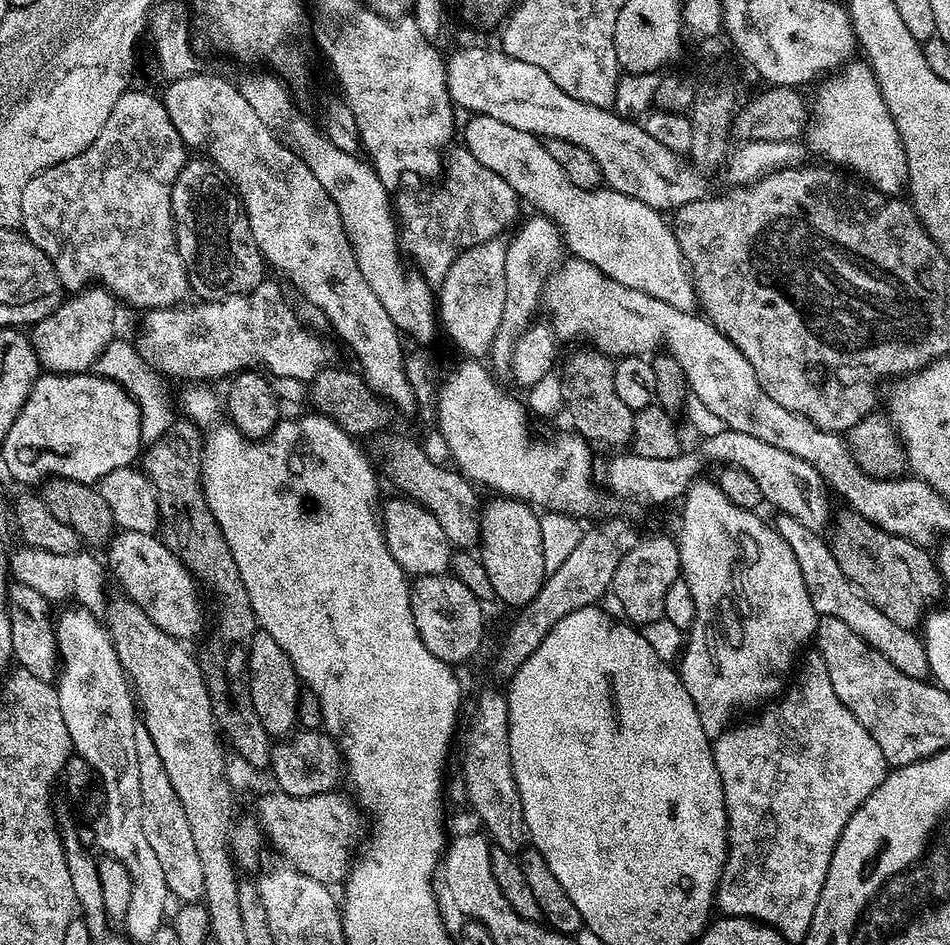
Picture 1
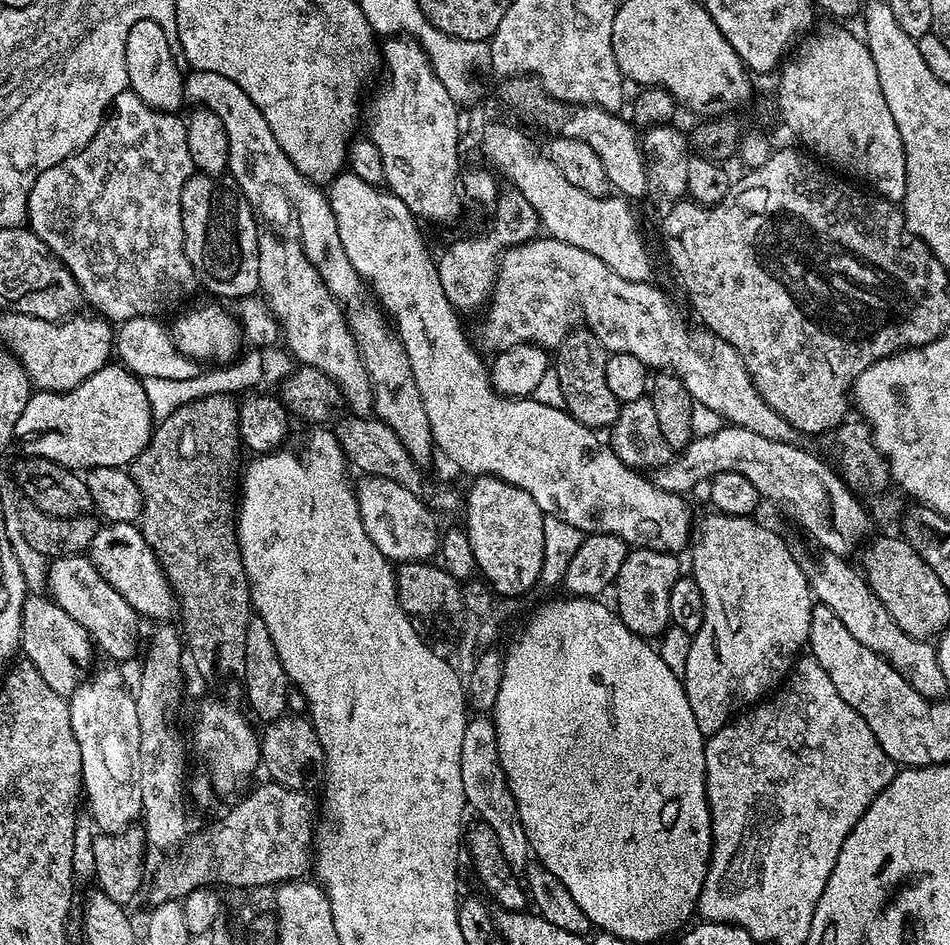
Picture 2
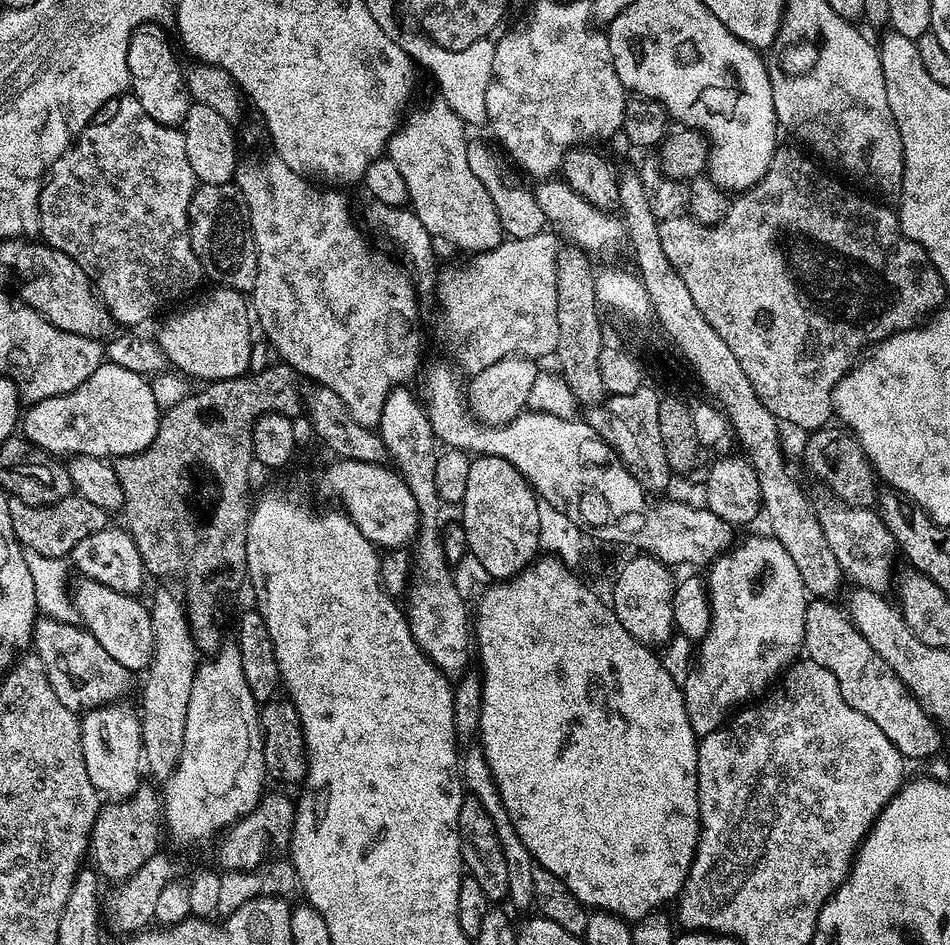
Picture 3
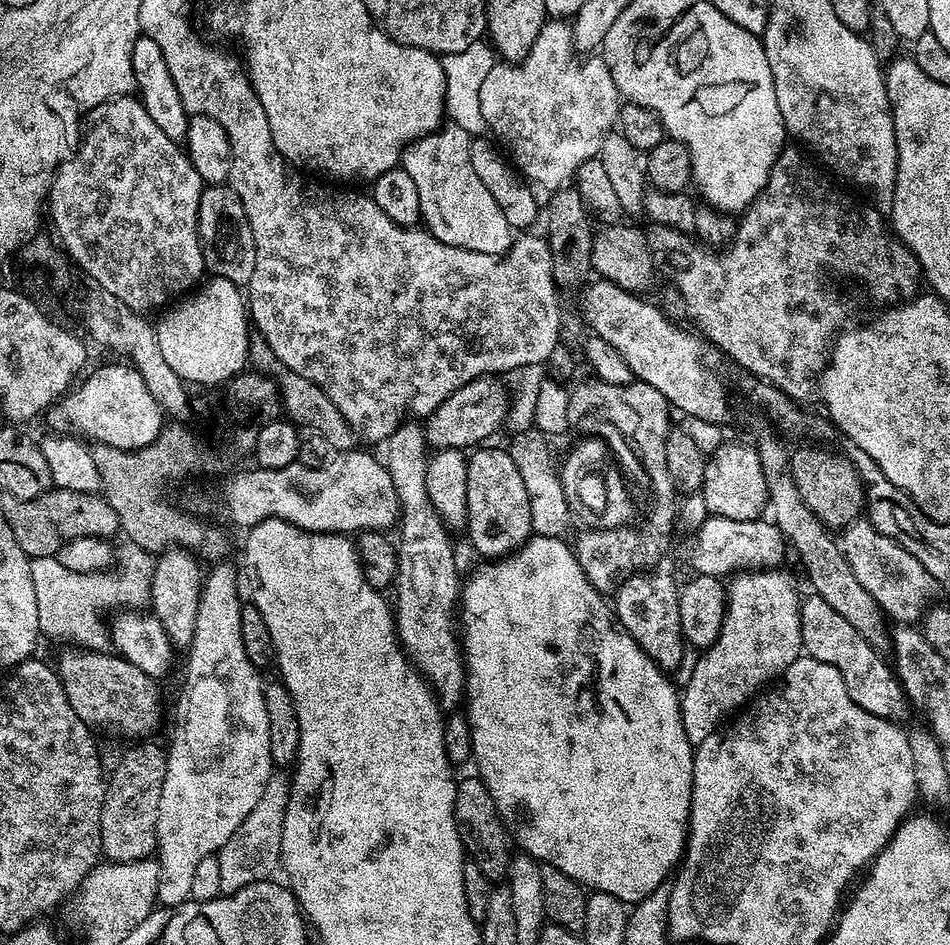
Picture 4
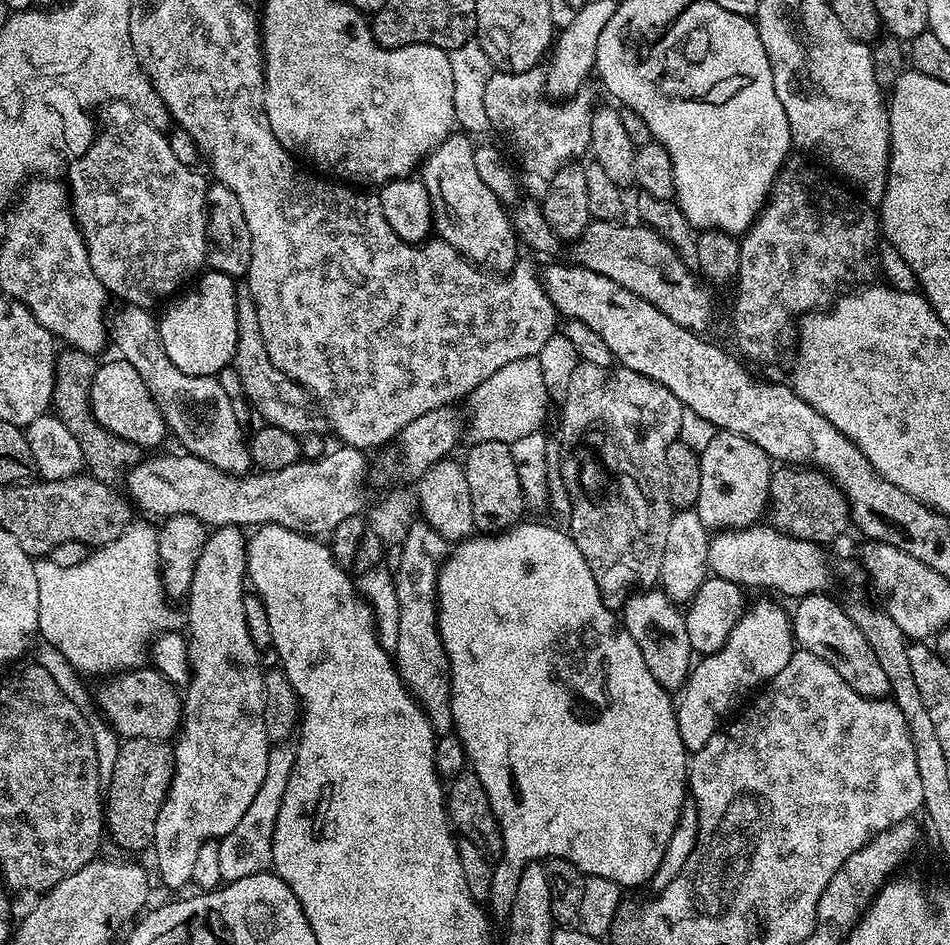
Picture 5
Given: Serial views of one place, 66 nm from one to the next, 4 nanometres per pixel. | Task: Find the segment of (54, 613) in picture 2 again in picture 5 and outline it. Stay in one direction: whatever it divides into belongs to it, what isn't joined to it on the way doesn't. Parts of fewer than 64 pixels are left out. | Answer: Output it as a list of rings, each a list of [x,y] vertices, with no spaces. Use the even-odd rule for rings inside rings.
[[[141,666],[132,671],[109,675],[104,685],[94,692],[94,700],[100,703],[104,711],[103,719],[116,731],[121,738],[148,738],[157,742],[168,742],[179,733],[180,721],[184,719],[184,706],[177,685],[171,684],[161,672],[151,666]]]

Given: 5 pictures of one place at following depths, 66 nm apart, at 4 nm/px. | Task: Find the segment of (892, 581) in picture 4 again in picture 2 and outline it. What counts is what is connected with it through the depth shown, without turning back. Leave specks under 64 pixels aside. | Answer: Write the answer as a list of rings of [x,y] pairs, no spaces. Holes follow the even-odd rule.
[[[725,426],[718,434],[693,438],[683,451],[677,451],[668,463],[655,469],[654,483],[666,492],[688,494],[698,482],[711,480],[720,472],[742,474],[742,478],[754,482],[754,490],[758,490],[765,501],[786,504],[797,522],[821,544],[819,547],[823,551],[851,557],[851,552],[869,539],[873,517],[831,463],[797,446],[794,442],[780,443],[762,438],[762,434],[754,434],[754,430]]]

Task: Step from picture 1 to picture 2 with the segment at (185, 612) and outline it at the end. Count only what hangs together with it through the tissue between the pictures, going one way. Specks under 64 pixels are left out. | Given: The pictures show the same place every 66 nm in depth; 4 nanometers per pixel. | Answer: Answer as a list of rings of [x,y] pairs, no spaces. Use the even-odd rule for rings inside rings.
[[[114,522],[97,527],[86,555],[94,570],[98,570],[98,574],[102,574],[102,578],[106,578],[106,582],[110,582],[110,586],[130,602],[137,617],[149,616],[155,622],[168,622],[177,615],[176,592],[170,586],[168,575],[162,570],[154,550],[150,550],[135,523]]]

